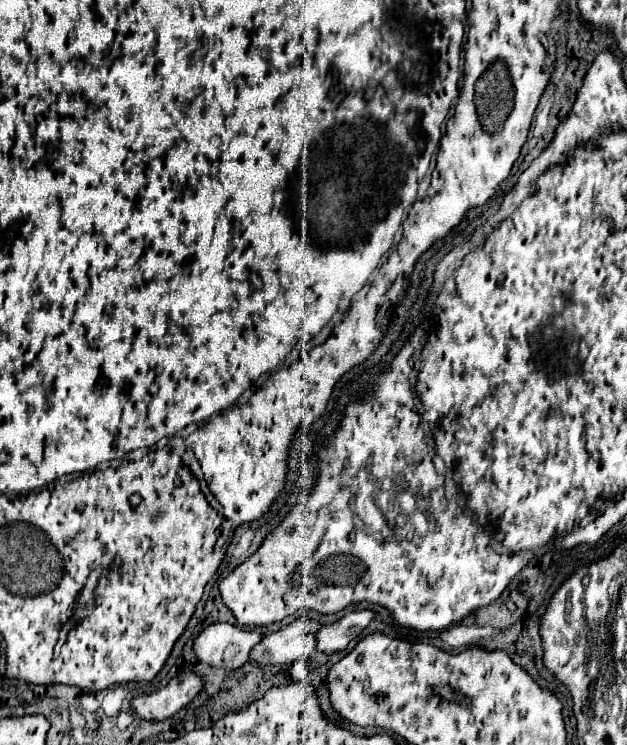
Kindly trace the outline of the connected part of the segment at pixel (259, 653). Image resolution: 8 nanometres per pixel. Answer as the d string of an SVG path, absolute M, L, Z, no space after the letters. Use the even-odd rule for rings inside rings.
M307 615L291 621L283 629L267 635L253 651L249 663L283 665L293 663L303 655L311 655L317 645L317 631L321 625Z

